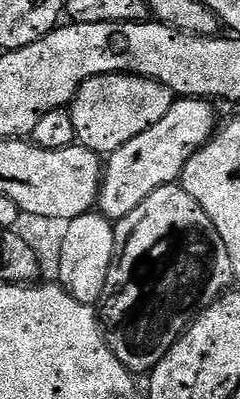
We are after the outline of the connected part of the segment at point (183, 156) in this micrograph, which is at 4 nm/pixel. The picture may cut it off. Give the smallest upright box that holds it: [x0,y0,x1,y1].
[97,98,220,221]

